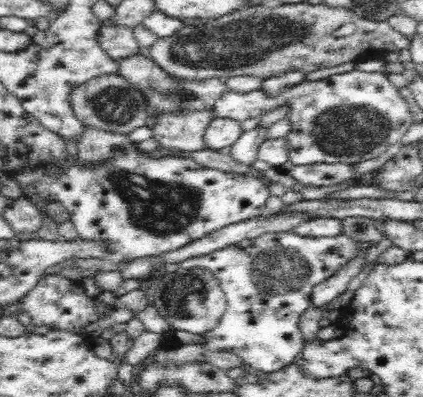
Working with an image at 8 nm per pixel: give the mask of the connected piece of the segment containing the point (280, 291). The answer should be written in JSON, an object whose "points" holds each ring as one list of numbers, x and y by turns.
{"points":[[264,233,260,237,243,239,224,249,212,251,202,257,194,257,180,263,184,269,207,269,214,274,224,291,227,308,214,329,204,333,205,341,198,344,183,344,166,341,160,350,154,354,154,360,165,364,183,364,184,362,204,362,204,354,208,350,224,350,234,352,250,370,272,373,293,363,305,344,304,336,299,328,302,313,311,306,314,287,329,279,340,267,355,259,360,251,360,244,351,237,342,234,335,238,308,238,288,233]]}

